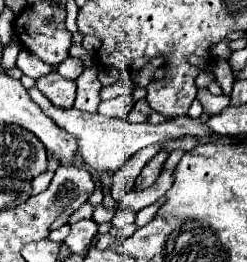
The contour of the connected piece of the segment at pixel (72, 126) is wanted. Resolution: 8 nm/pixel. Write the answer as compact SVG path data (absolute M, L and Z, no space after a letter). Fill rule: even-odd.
M36 87L28 89L28 95L32 97L32 101L58 127L62 127L64 131L68 131L70 135L76 137L76 141L78 141L78 155L82 157L84 165L92 167L98 173L116 173L130 155L134 155L136 151L148 147L152 143L180 139L180 137L196 137L196 139L202 139L202 137L208 137L208 135L214 133L204 121L192 119L188 115L176 117L176 119L170 119L170 121L164 121L164 123L158 123L158 125L150 125L150 123L138 125L138 123L130 123L128 119L110 119L110 117L102 117L98 113L94 113L94 115L92 113L82 113L78 109L58 109L54 105L50 105L46 101L46 97L42 97L42 93L38 93Z

